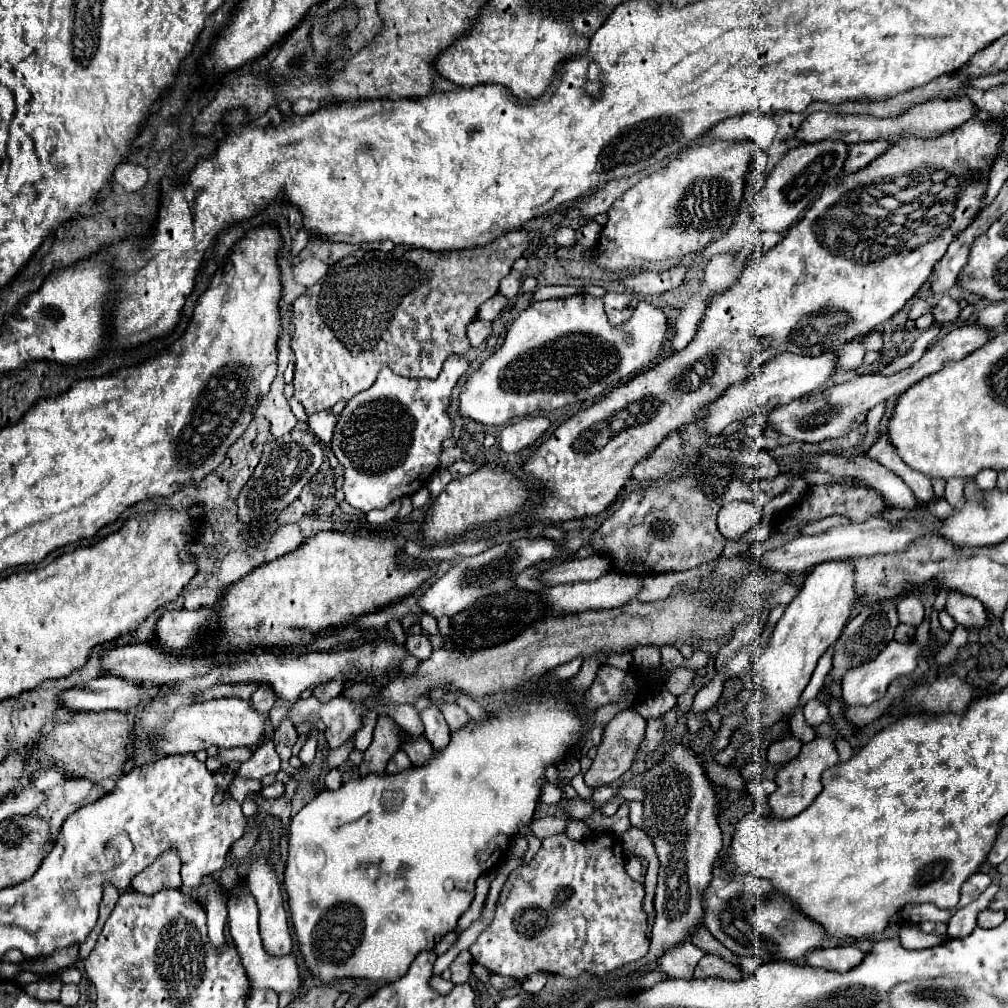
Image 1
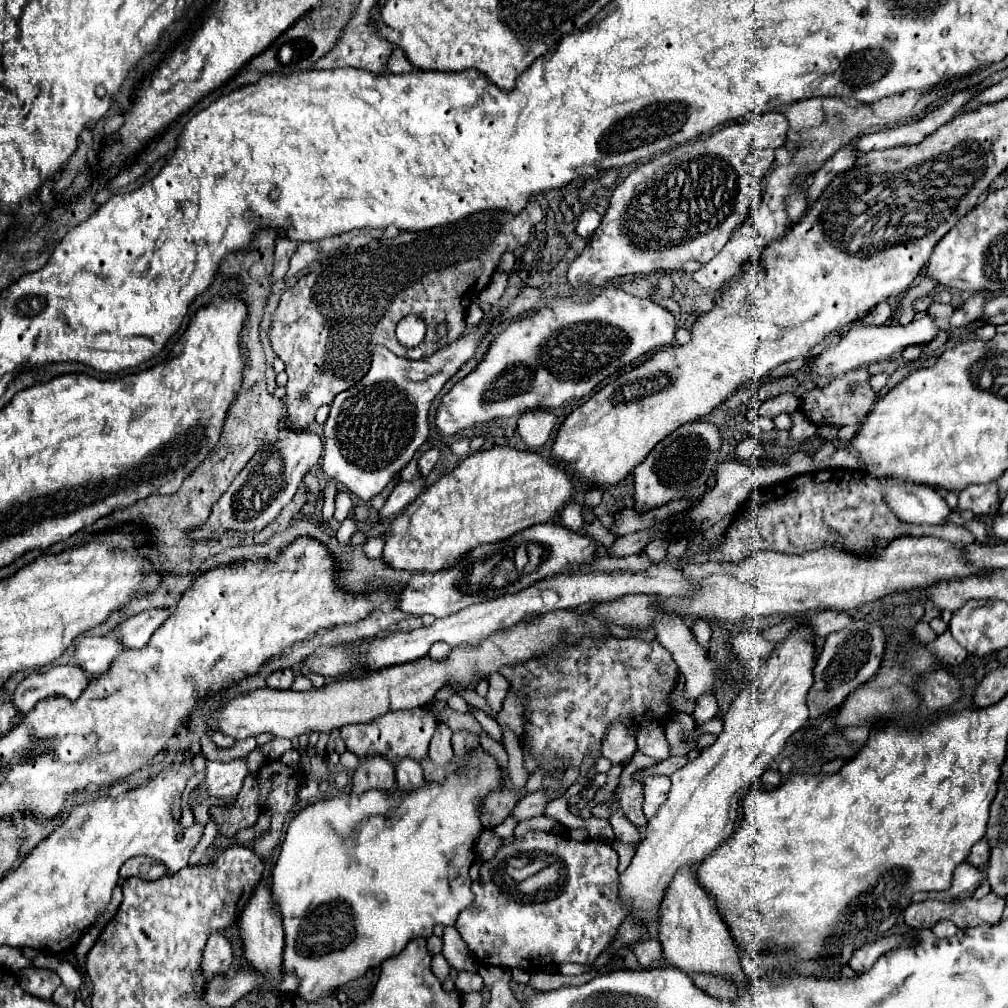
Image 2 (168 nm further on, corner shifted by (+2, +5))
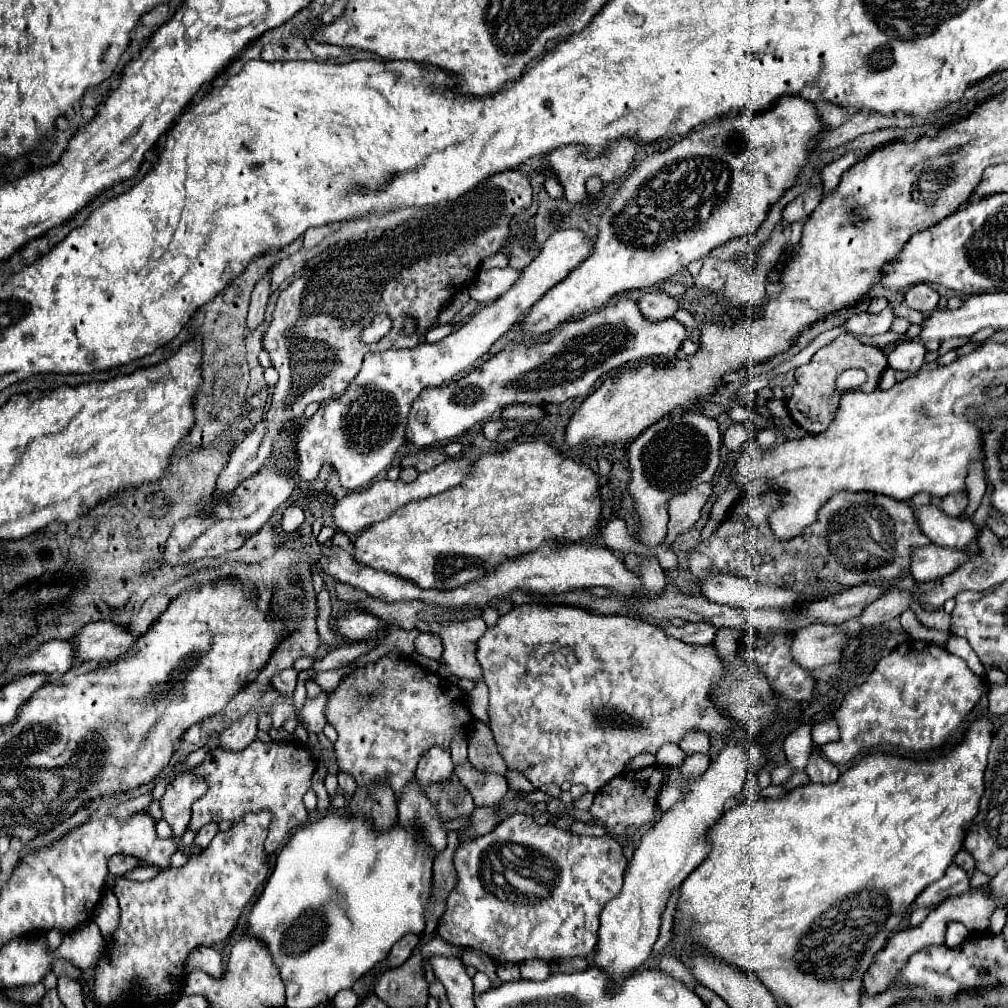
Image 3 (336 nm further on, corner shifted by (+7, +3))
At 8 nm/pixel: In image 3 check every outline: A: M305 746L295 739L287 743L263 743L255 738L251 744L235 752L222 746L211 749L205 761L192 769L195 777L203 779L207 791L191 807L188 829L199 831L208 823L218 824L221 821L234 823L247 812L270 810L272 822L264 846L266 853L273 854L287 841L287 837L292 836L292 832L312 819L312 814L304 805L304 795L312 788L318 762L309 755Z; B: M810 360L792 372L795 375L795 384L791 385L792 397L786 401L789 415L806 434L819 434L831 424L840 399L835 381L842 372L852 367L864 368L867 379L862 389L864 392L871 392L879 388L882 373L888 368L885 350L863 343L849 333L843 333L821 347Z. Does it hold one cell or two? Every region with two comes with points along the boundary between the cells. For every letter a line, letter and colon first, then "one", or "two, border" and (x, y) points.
A: one
B: one

